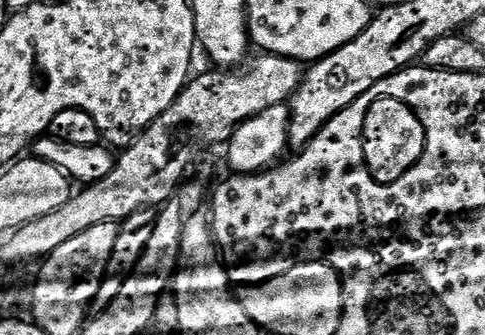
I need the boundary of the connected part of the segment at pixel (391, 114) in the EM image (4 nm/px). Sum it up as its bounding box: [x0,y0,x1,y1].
[363,96,424,182]

